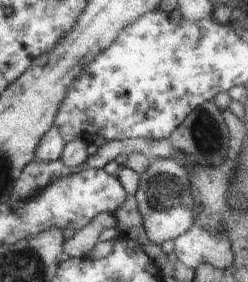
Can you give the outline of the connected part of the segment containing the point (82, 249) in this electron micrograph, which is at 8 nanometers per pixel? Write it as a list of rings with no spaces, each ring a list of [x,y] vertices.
[[[102,212],[97,214],[95,218],[87,225],[82,228],[76,236],[72,239],[67,239],[64,242],[64,252],[70,258],[85,258],[89,257],[92,248],[99,241],[99,236],[105,228],[113,228],[117,224],[117,219],[114,214],[109,214],[108,212]]]

